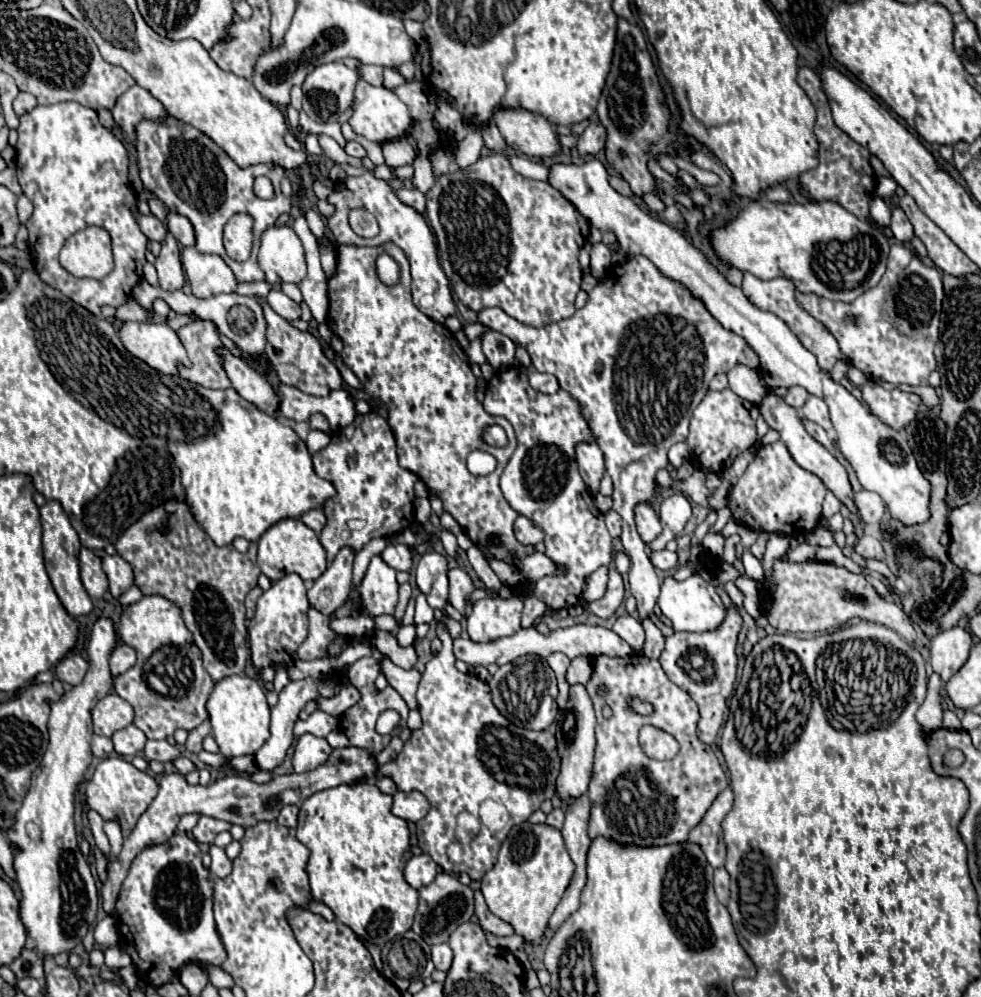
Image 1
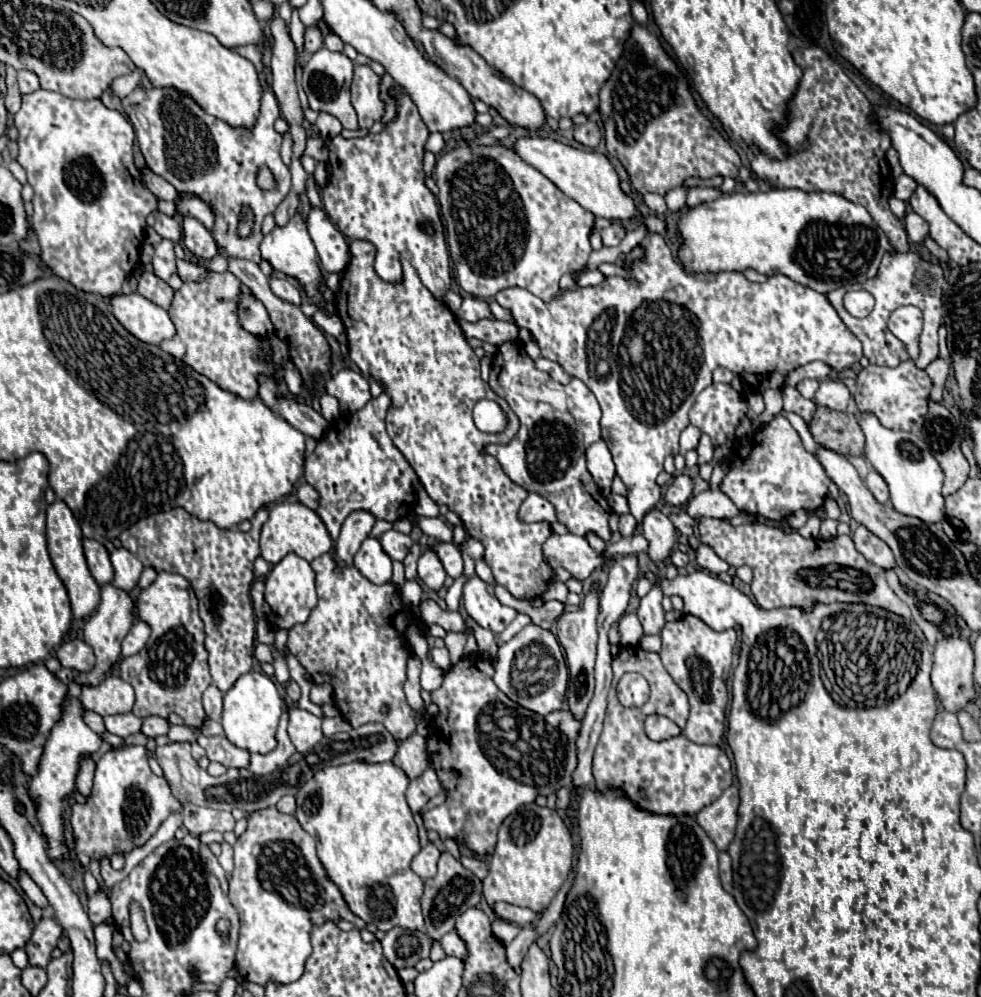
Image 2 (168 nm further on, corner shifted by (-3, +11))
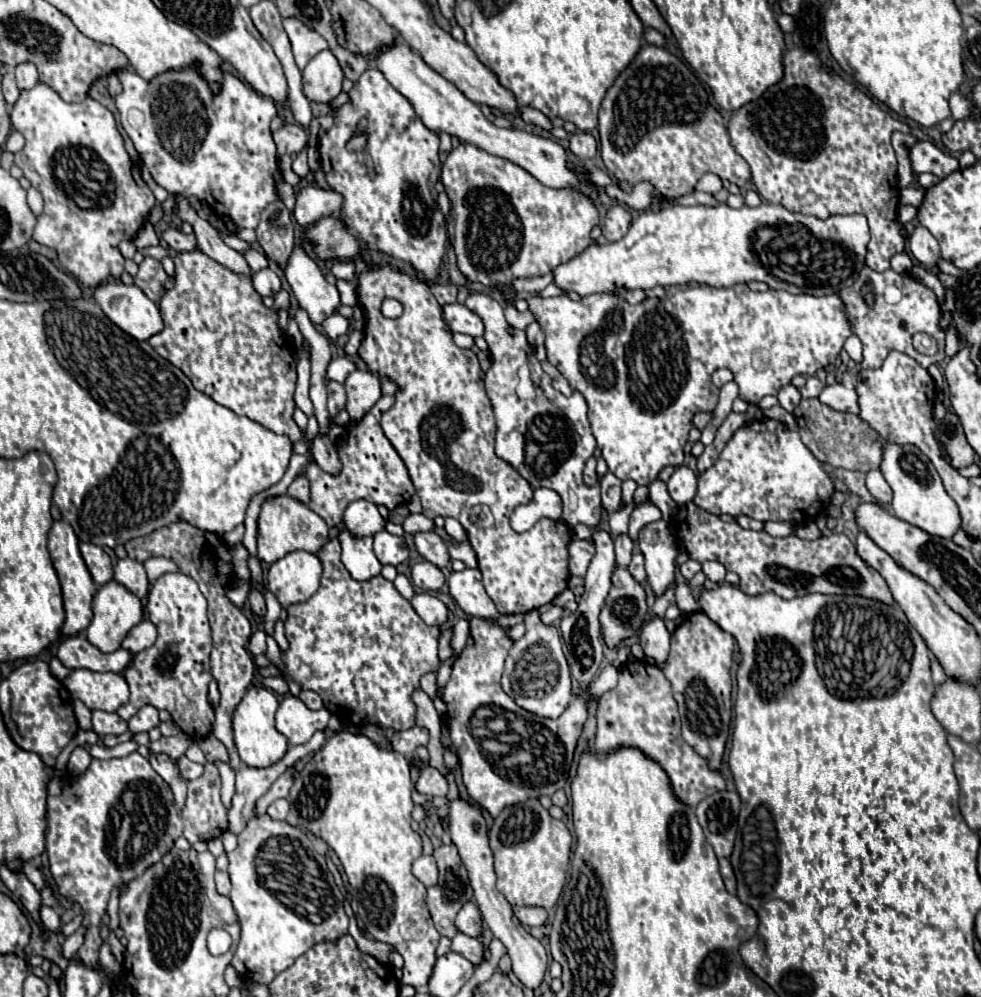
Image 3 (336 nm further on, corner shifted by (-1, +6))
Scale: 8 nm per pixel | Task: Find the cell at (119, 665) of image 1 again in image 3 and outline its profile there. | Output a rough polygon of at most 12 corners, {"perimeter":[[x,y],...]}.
{"perimeter":[[145,619],[129,631],[121,647],[137,655],[151,647],[157,629]]}

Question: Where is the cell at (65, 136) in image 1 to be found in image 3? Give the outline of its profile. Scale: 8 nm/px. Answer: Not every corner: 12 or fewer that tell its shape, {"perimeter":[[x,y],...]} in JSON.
{"perimeter":[[37,83],[11,123],[41,191],[33,239],[83,289],[155,197],[113,113]]}

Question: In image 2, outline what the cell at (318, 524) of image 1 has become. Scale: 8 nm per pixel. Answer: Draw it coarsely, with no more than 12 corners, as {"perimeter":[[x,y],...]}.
{"perimeter":[[305,480],[297,488],[297,498],[315,510],[319,494]]}

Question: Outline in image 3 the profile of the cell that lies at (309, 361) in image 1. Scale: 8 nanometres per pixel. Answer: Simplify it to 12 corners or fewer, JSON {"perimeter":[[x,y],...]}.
{"perimeter":[[177,195],[177,217],[193,225],[197,247],[233,273],[251,279],[245,257]]}

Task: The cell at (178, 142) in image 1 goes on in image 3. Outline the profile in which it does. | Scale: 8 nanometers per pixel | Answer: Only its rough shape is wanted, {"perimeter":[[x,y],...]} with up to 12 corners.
{"perimeter":[[225,73],[117,75],[155,183],[237,231],[281,199],[275,101]]}

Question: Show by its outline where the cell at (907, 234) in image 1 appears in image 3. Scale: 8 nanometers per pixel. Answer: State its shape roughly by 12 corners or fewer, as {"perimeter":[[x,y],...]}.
{"perimeter":[[921,225],[909,233],[909,253],[933,267],[939,255],[937,239]]}

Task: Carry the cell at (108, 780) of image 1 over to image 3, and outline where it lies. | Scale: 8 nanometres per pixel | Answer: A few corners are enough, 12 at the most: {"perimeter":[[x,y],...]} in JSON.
{"perimeter":[[139,753],[93,759],[47,797],[49,871],[85,911],[97,969],[113,885],[181,837]]}

